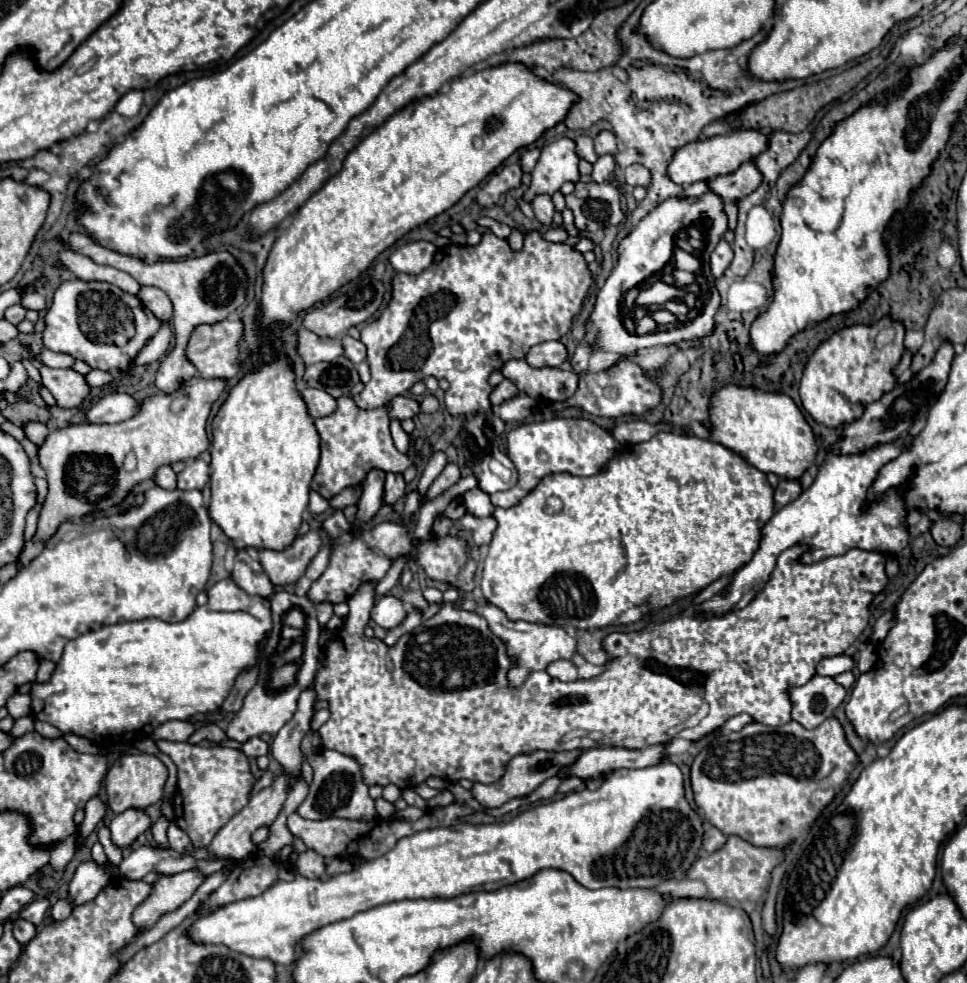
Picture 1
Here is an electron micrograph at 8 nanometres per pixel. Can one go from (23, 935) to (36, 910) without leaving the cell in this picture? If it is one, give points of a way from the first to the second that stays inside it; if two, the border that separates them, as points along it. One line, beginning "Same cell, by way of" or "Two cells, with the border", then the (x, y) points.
Two cells, with the border (17, 919), (27, 920), (28, 922), (32, 922), (32, 924), (37, 925)

